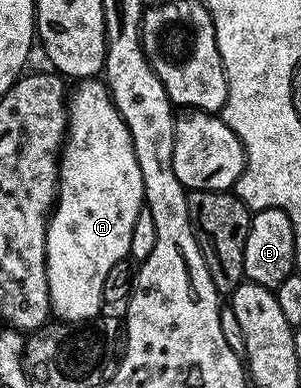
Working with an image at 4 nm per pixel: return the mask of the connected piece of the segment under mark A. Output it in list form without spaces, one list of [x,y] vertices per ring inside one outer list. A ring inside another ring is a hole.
[[[98,77],[85,78],[74,83],[69,94],[69,101],[65,106],[67,116],[67,128],[65,141],[59,155],[59,189],[57,191],[57,205],[50,215],[47,223],[47,239],[45,240],[45,256],[47,257],[47,288],[51,301],[51,314],[60,322],[74,322],[87,324],[90,318],[99,318],[103,305],[103,289],[105,288],[105,276],[115,266],[120,265],[129,255],[129,236],[133,236],[133,224],[137,224],[137,216],[145,208],[143,201],[143,185],[141,184],[141,168],[137,168],[137,152],[133,152],[133,136],[129,136],[129,128],[121,120],[121,112],[113,104],[111,94],[107,90],[106,81]]]

